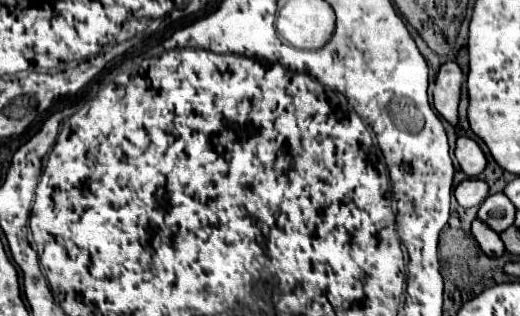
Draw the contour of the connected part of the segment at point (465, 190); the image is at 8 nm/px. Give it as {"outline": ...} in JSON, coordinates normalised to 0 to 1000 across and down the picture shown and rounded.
{"outline":[[[900,560],[888,579],[881,579],[873,617],[885,655],[904,661],[904,655],[919,655],[931,642],[931,630],[938,623],[938,579],[919,566],[919,560]]]}

